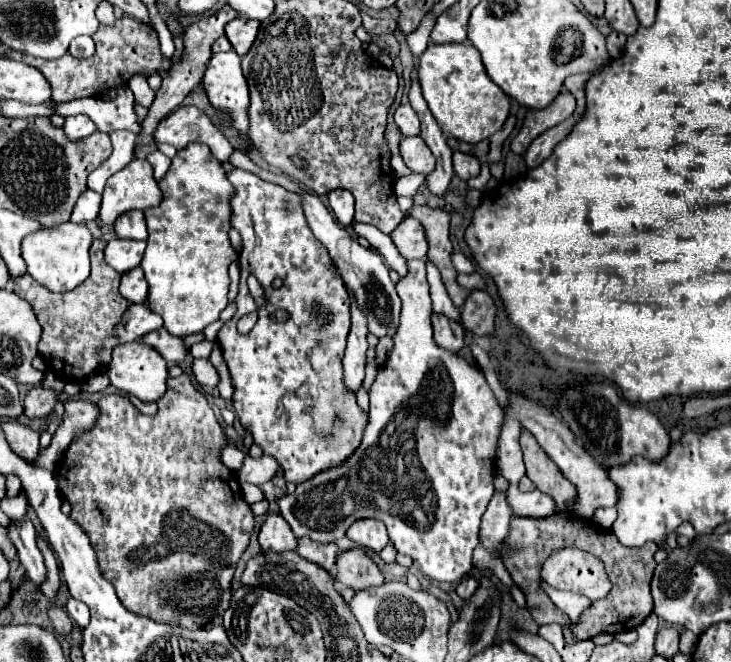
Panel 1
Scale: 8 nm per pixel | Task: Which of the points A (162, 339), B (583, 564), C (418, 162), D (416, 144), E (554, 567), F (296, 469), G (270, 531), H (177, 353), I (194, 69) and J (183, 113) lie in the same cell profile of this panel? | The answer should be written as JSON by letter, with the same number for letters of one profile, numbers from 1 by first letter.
{"A":1,"B":2,"C":3,"D":3,"E":2,"F":4,"G":5,"H":1,"I":6,"J":7}

